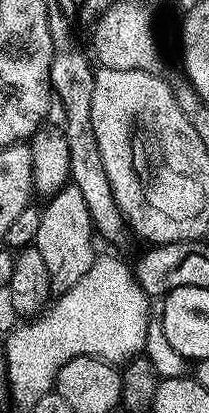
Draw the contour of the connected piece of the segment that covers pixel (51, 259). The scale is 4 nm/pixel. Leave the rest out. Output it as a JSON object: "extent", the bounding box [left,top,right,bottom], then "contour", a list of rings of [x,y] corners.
{"extent":[34,191,98,295],"contour":[[[61,191],[51,194],[47,201],[48,206],[40,209],[42,227],[38,227],[34,247],[41,253],[42,259],[46,259],[46,271],[50,271],[50,287],[53,294],[59,295],[70,291],[70,287],[74,287],[74,283],[78,283],[78,279],[90,271],[98,256],[97,238],[90,219],[90,207],[86,207],[86,199],[82,199],[80,193]]]}

